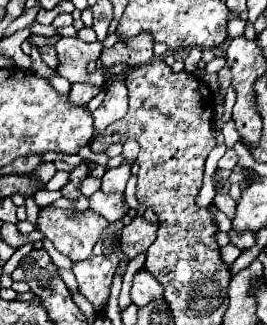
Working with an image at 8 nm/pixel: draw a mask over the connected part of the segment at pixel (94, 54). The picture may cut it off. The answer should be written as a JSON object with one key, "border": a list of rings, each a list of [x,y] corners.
{"border":[[[61,37],[55,43],[57,51],[57,67],[55,71],[65,77],[69,83],[89,83],[95,87],[103,87],[103,69],[89,71],[89,63],[95,63],[101,55],[101,41],[95,43],[83,43],[77,37]]]}

